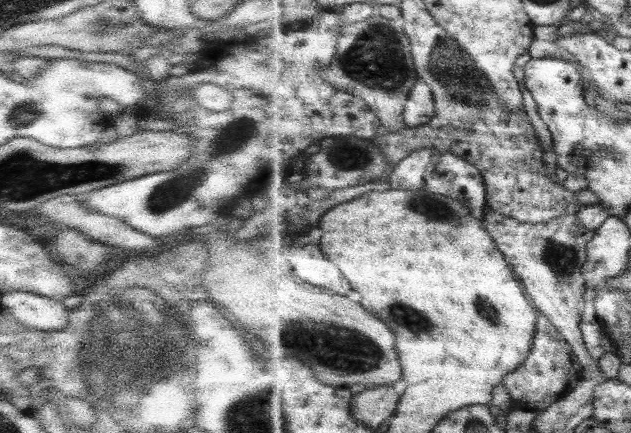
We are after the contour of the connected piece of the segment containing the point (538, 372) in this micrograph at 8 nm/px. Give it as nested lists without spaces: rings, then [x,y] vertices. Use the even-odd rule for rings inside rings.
[[[542,313],[536,322],[536,337],[528,359],[515,372],[505,376],[502,384],[507,386],[513,402],[519,408],[543,411],[569,396],[583,379],[583,369],[576,360],[572,347],[555,325]]]

